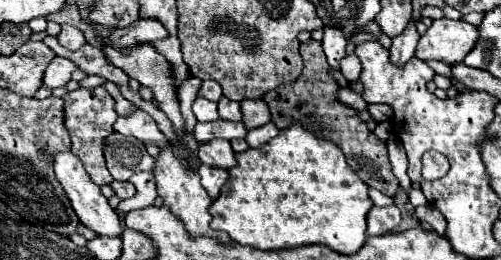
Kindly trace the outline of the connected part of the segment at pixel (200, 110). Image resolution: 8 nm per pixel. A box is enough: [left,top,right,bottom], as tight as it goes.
[193,97,219,121]

